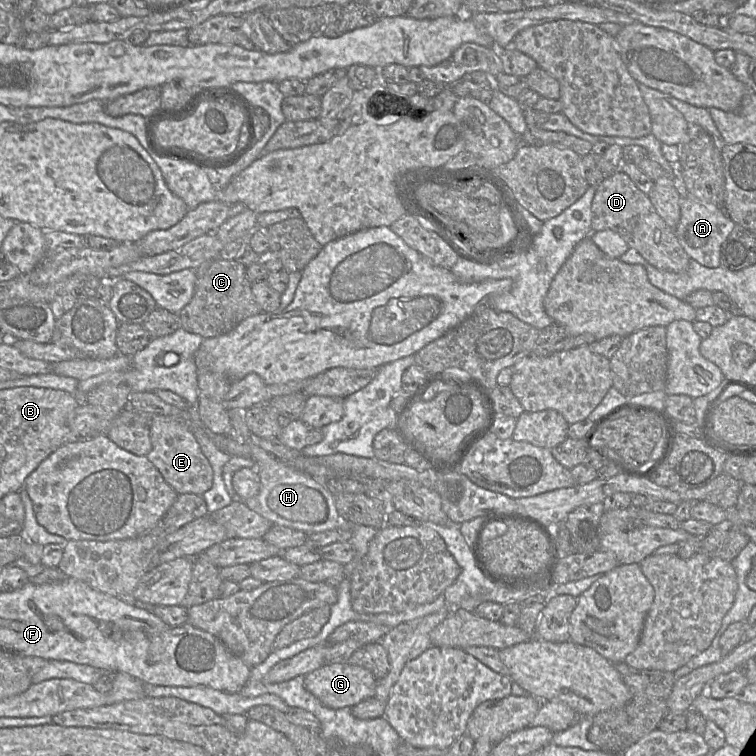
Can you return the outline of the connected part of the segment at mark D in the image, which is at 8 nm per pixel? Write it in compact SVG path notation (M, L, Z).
M618 170L606 177L598 186L592 201L592 229L593 232L613 230L620 234L630 248L637 250L652 266L662 271L683 272L691 258L683 249L675 234L657 213L649 196L643 193L624 172Z

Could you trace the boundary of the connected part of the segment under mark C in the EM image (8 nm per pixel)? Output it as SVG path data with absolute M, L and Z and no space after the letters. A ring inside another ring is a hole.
M219 257L200 273L193 298L180 311L179 319L183 329L209 338L229 332L243 319L260 312L252 293L252 283L246 276L246 266L236 259Z

